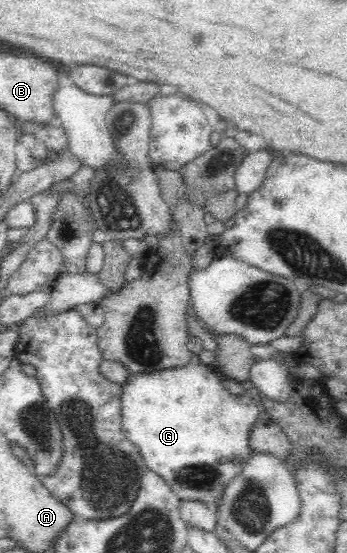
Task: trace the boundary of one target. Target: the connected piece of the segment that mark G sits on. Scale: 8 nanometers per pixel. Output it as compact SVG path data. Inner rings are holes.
M194 356L189 366L130 376L123 383L122 430L141 451L147 469L158 472L182 502L200 502L218 513L225 491L240 477L253 458L254 427L263 414L257 401L244 393L228 391L218 373Z

